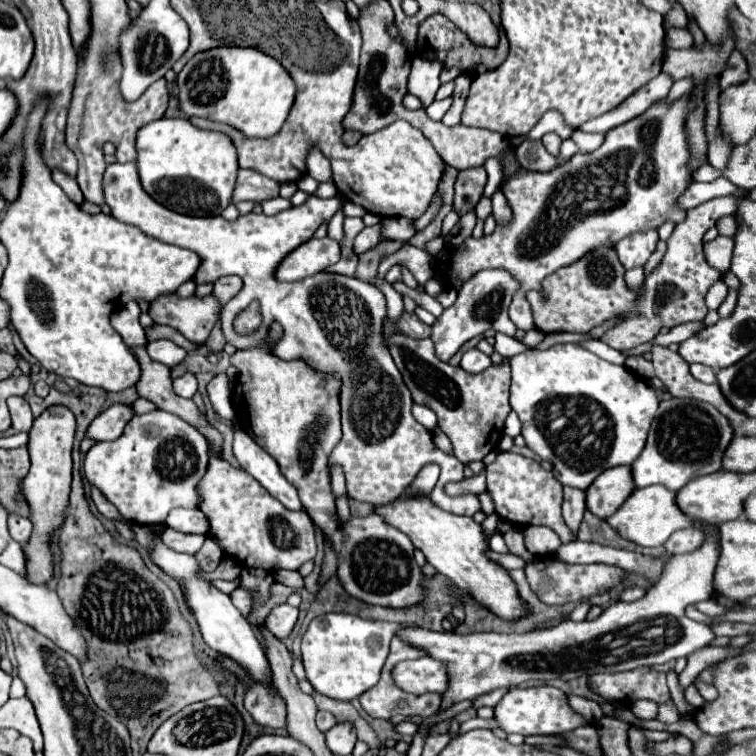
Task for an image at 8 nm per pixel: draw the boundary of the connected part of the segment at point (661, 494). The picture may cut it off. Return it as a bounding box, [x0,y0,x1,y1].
[607,485,719,547]

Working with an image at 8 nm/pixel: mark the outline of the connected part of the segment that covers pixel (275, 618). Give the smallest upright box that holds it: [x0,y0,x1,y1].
[265,603,297,639]

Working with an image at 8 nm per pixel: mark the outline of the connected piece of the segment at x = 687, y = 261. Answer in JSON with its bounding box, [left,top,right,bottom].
[527,197,737,351]

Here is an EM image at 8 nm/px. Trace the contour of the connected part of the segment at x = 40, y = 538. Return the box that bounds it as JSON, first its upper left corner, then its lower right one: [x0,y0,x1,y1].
[23,407,75,585]

